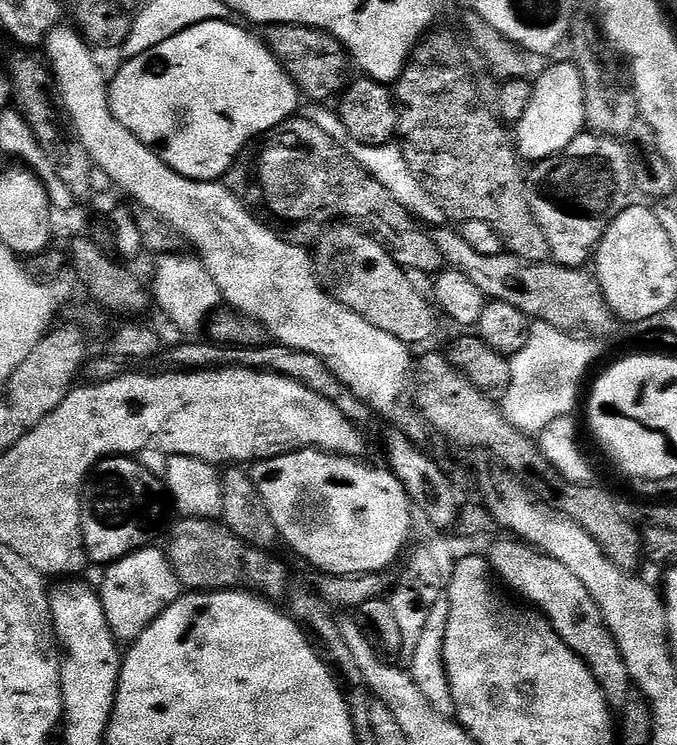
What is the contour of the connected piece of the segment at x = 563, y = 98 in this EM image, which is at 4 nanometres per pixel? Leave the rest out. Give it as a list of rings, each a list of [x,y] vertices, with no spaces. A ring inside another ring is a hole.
[[[575,63],[552,64],[535,77],[530,106],[514,126],[514,143],[519,159],[527,162],[548,160],[564,153],[586,128],[586,98],[579,67]]]

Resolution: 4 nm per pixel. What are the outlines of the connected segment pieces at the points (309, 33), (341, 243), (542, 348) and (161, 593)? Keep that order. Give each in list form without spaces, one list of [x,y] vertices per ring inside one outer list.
[[[270,24],[267,25],[263,29],[262,39],[265,44],[268,45],[268,49],[273,52],[278,58],[278,62],[284,68],[285,74],[292,79],[292,81],[296,84],[296,87],[301,95],[301,97],[307,98],[308,96],[312,99],[312,102],[328,102],[328,99],[333,96],[333,98],[339,97],[341,93],[343,93],[344,89],[348,87],[350,83],[350,75],[348,76],[348,64],[350,68],[350,57],[348,52],[342,47],[342,45],[334,39],[328,32],[323,32],[322,30],[318,30],[317,28],[307,28],[306,26],[302,26],[301,24]]]
[[[336,222],[323,230],[325,232],[316,244],[316,252],[314,248],[314,263],[324,291],[354,314],[366,318],[370,326],[378,326],[378,330],[394,334],[394,338],[398,338],[403,344],[417,346],[416,344],[426,343],[436,332],[437,309],[410,286],[406,271],[396,264],[387,249],[372,236],[348,222]]]
[[[533,321],[529,325],[527,342],[511,357],[511,380],[509,390],[502,399],[502,407],[507,420],[520,432],[536,436],[544,432],[546,426],[558,418],[571,415],[588,372],[588,368],[604,352],[605,344],[601,339],[588,336],[577,336],[562,332],[549,323]]]
[[[155,546],[139,548],[107,565],[104,581],[98,584],[102,610],[113,637],[121,645],[131,645],[148,627],[182,594],[182,589],[172,574],[167,555]]]

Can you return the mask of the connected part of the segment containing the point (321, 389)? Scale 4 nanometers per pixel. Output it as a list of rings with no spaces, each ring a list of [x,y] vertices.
[[[200,338],[189,339],[192,340],[189,344],[176,344],[169,350],[168,360],[172,363],[169,365],[173,369],[253,368],[259,372],[273,372],[314,390],[314,394],[322,394],[322,398],[334,402],[334,406],[338,406],[338,410],[342,410],[342,414],[346,414],[354,422],[360,422],[364,412],[366,413],[366,405],[326,367],[322,358],[318,358],[314,354],[306,354],[302,350],[287,348],[286,345],[275,342],[269,342],[260,348],[235,348],[225,344],[214,344],[207,338],[196,339]]]

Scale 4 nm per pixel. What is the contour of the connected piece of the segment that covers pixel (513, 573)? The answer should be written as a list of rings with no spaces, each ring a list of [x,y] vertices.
[[[504,538],[508,540],[498,541],[490,550],[486,552],[486,559],[495,575],[500,576],[521,596],[521,601],[527,602],[540,615],[546,617],[552,624],[552,628],[590,666],[594,678],[602,686],[602,690],[608,695],[608,703],[613,706],[623,705],[628,699],[630,691],[630,681],[626,662],[618,650],[618,642],[610,634],[594,598],[554,558],[550,558],[545,552],[538,552],[531,545],[521,541]]]

